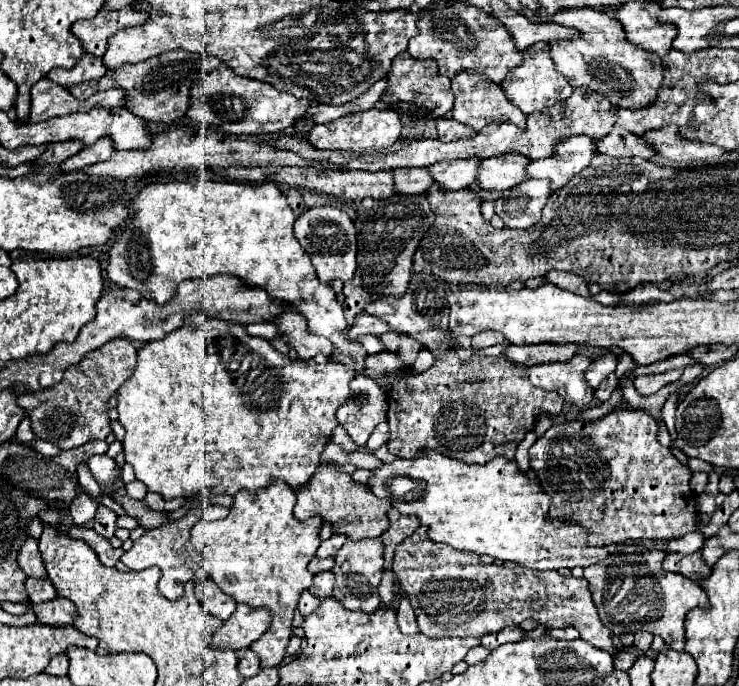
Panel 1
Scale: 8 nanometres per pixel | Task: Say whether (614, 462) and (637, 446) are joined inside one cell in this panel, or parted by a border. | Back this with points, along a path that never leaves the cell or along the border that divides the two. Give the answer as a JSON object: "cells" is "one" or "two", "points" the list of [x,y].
{"cells":"one","points":[[626,456]]}

